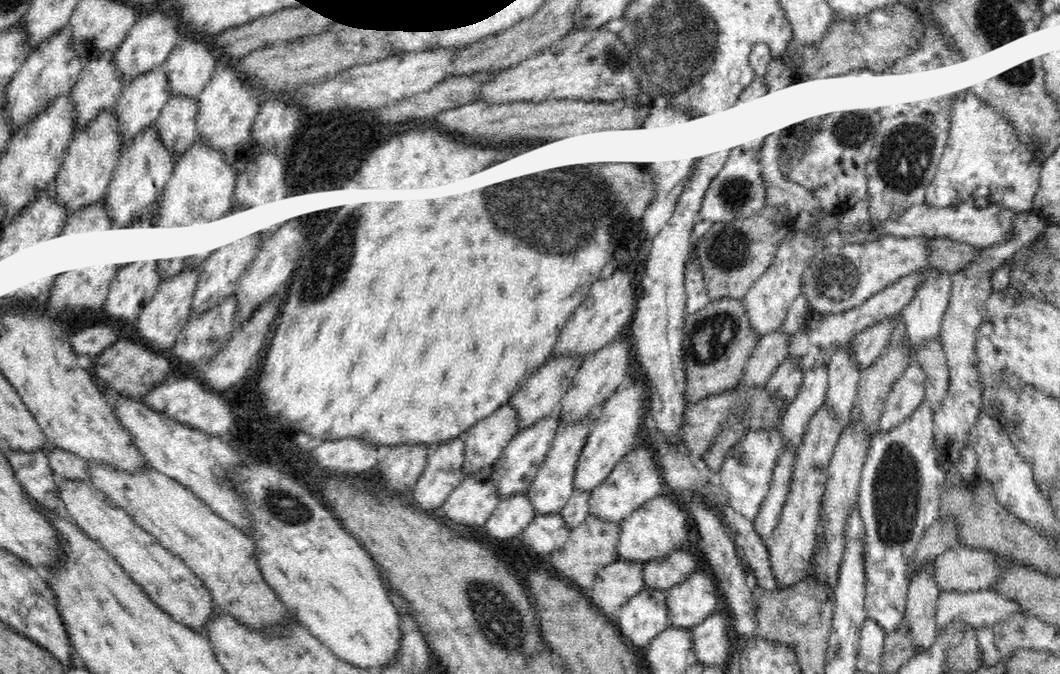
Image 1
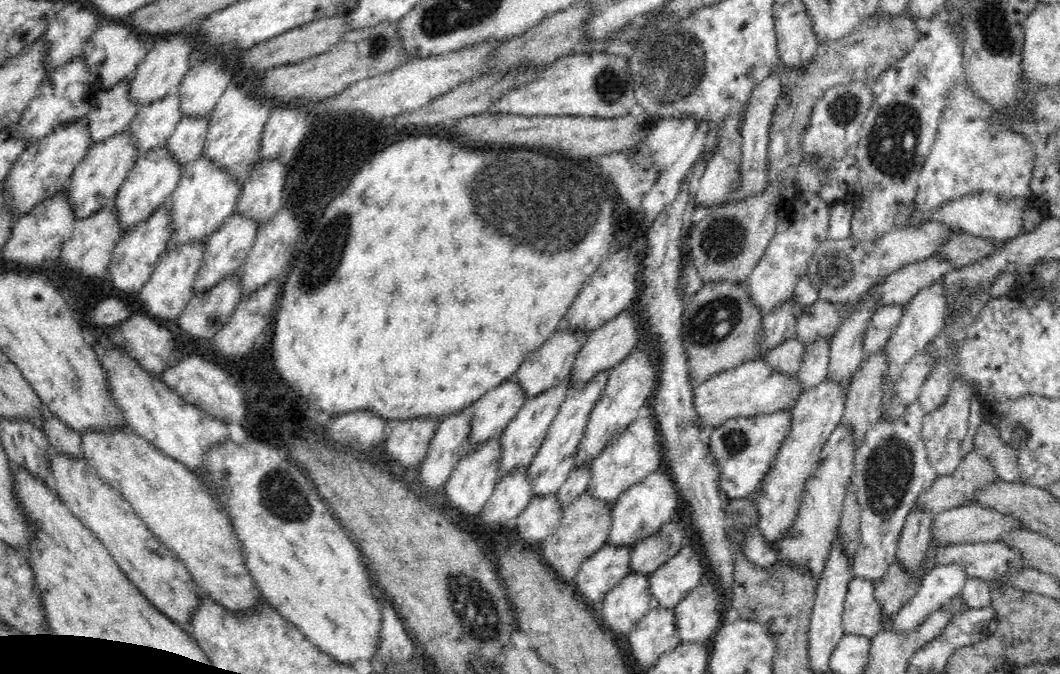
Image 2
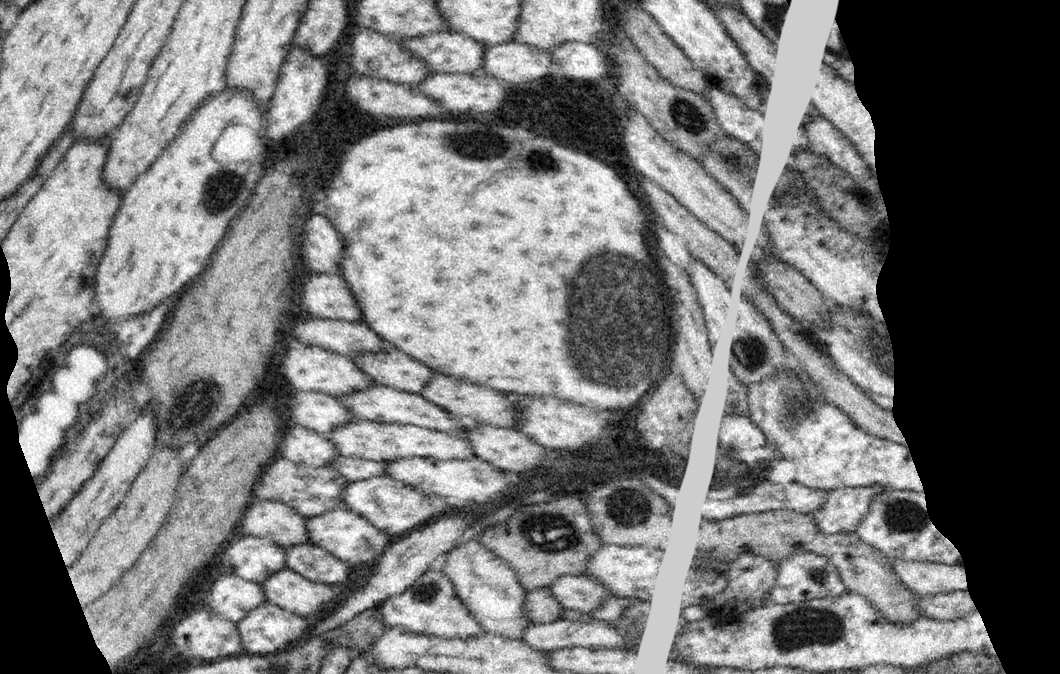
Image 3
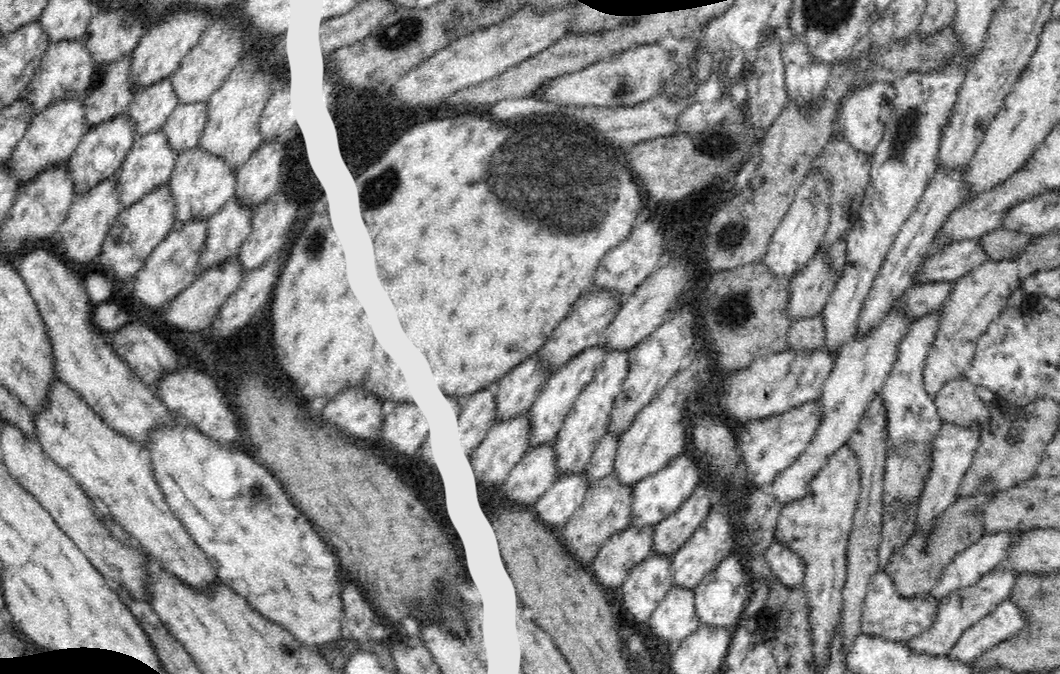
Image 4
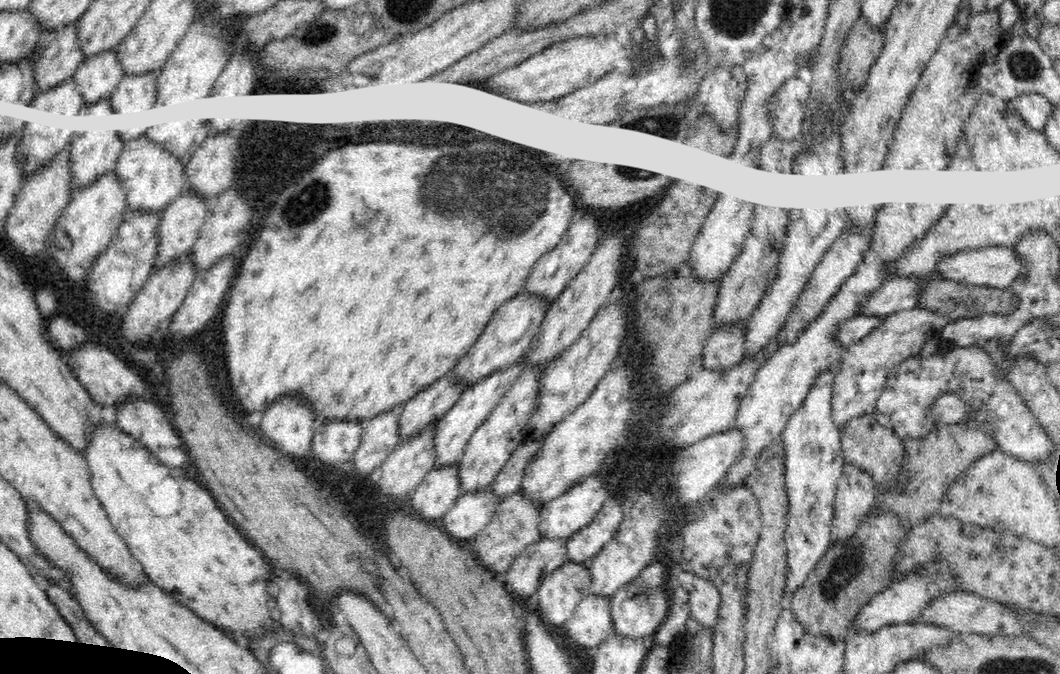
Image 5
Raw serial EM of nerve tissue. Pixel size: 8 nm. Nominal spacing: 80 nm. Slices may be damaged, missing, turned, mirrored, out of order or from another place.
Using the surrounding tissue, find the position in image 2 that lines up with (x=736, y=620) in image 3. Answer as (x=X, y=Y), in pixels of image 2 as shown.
(x=856, y=200)

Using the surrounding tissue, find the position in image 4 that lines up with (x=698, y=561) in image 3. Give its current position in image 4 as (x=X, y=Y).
(x=796, y=210)

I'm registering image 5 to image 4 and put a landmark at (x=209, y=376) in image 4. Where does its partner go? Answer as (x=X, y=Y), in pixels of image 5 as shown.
(x=157, y=398)

